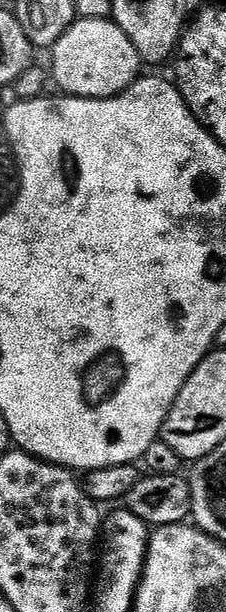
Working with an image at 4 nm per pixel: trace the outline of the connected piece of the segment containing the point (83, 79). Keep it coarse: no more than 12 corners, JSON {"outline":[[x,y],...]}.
{"outline":[[77,18],[51,47],[65,96],[112,99],[140,55],[112,19]]}

